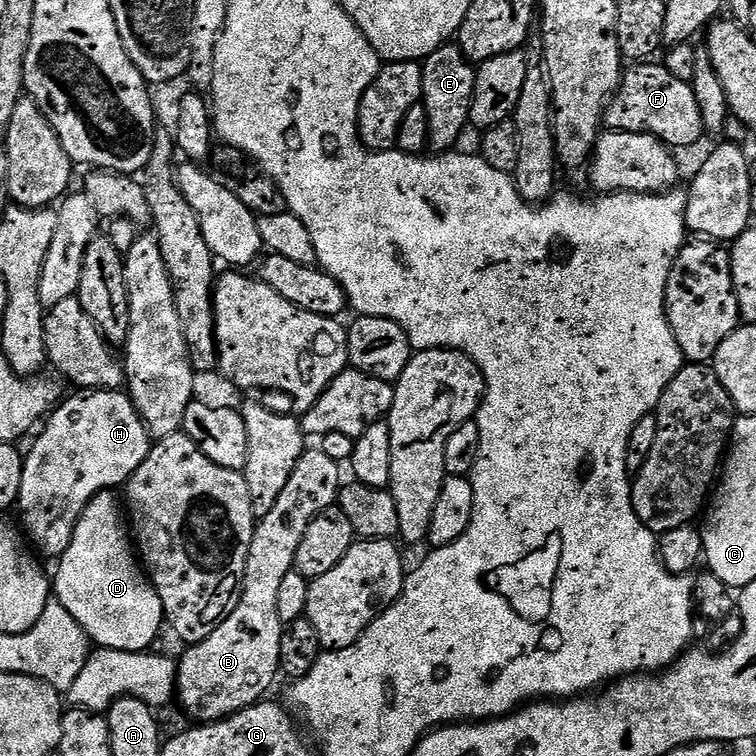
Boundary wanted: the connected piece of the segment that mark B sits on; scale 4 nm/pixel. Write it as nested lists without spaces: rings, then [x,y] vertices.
[[[319,450],[304,451],[298,466],[294,466],[294,474],[290,474],[290,482],[286,482],[278,502],[274,502],[274,510],[270,510],[270,514],[259,517],[254,538],[250,542],[244,587],[234,614],[230,614],[230,618],[226,618],[226,622],[222,622],[218,630],[210,634],[210,638],[185,647],[184,657],[179,657],[178,660],[176,669],[178,704],[180,700],[181,706],[196,719],[193,721],[224,720],[235,712],[246,710],[251,704],[261,703],[267,697],[264,695],[280,672],[282,634],[286,627],[278,618],[278,589],[286,579],[286,574],[290,574],[295,569],[298,548],[302,546],[302,538],[305,537],[310,522],[314,522],[316,516],[328,511],[339,501],[342,487],[340,468],[341,465],[334,458],[326,458],[326,454],[322,454]]]

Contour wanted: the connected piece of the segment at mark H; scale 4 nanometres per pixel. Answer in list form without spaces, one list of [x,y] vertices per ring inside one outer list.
[[[84,390],[76,395],[80,396],[72,396],[68,401],[65,399],[57,403],[46,423],[39,429],[40,437],[33,442],[32,449],[27,449],[24,458],[22,490],[18,505],[21,520],[19,523],[31,547],[41,557],[59,558],[64,555],[74,538],[74,530],[78,526],[80,516],[89,502],[99,492],[119,489],[119,484],[120,487],[127,485],[134,470],[138,470],[138,466],[146,462],[154,443],[153,437],[148,435],[148,427],[140,417],[140,411],[127,391]]]

